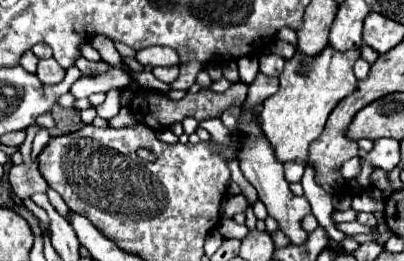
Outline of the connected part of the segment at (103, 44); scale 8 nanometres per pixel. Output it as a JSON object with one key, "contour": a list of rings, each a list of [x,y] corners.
{"contour":[[[98,35],[91,40],[91,45],[100,53],[102,60],[110,63],[113,67],[123,69],[121,56],[112,40],[103,35]]]}

